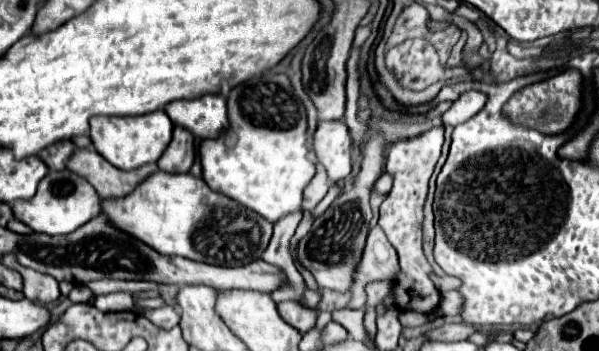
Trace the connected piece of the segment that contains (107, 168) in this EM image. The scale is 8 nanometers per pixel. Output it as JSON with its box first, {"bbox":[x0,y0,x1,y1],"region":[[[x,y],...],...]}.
{"bbox":[68,149,158,199],"region":[[[76,149],[68,161],[68,169],[88,179],[102,199],[120,199],[130,195],[146,177],[156,173],[158,165],[150,163],[136,171],[120,171],[98,155],[98,151]]]}

